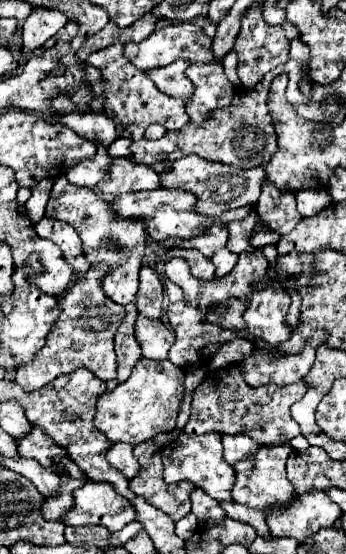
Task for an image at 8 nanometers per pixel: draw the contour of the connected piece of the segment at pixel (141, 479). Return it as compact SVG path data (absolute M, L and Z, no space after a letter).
M144 441L134 447L136 461L140 463L140 473L130 479L130 491L144 497L156 509L168 513L174 521L190 513L190 493L192 483L164 483L162 479L162 457L160 449L152 441Z

